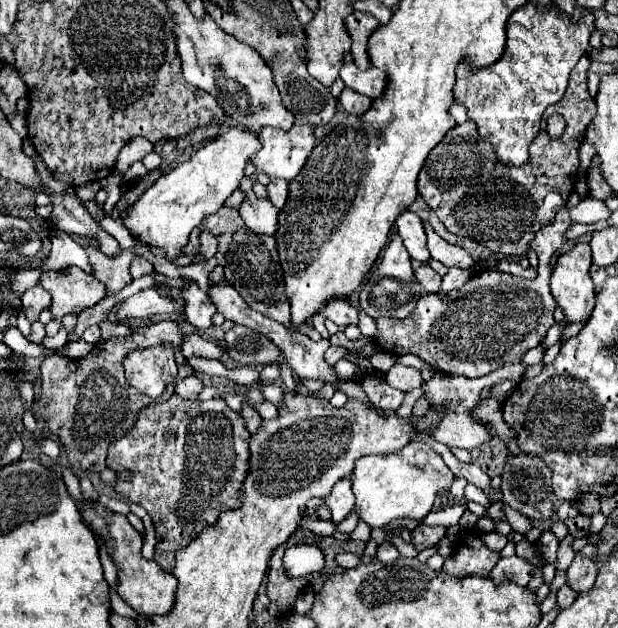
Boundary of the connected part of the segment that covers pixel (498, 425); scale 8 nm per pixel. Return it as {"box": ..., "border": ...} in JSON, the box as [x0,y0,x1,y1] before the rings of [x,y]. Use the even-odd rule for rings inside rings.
{"box":[471,398,517,442],"border":[[[487,398],[487,400],[479,400],[477,408],[471,410],[471,416],[475,416],[479,422],[483,424],[491,424],[493,434],[497,434],[503,442],[509,442],[513,438],[517,438],[515,430],[505,424],[503,420],[503,412],[501,412],[501,402],[495,398]]]}

